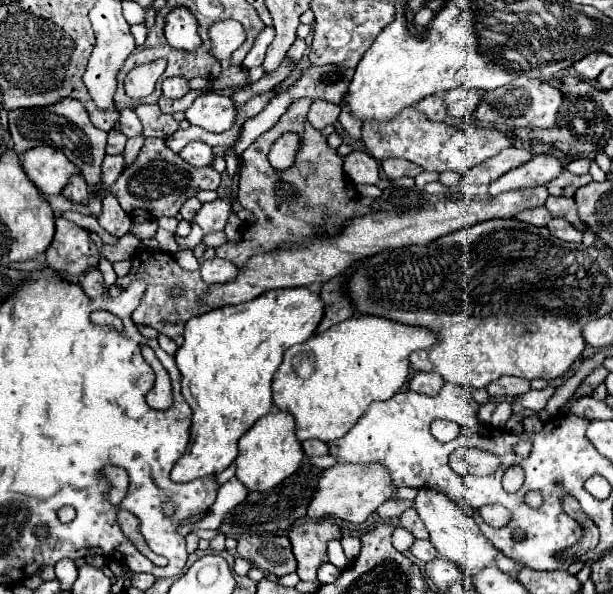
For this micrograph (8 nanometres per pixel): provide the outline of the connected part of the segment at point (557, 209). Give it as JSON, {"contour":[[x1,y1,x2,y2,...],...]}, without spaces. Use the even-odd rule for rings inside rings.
{"contour":[[548,197,544,207,552,213,552,217,564,217,572,225,576,225,576,229,584,229,586,227,580,221,580,217,576,213,576,205,574,205,574,201,570,197]]}

